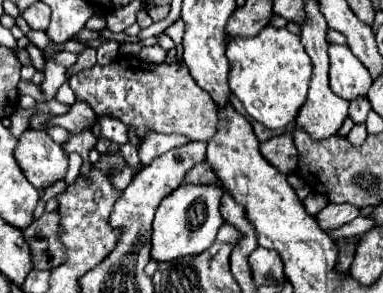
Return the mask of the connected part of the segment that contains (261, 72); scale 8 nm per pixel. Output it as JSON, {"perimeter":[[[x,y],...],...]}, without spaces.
{"perimeter":[[[265,26],[253,38],[233,38],[227,44],[227,58],[231,60],[229,86],[241,100],[251,118],[267,128],[283,128],[291,124],[307,98],[311,82],[311,60],[299,40],[285,28]]]}

